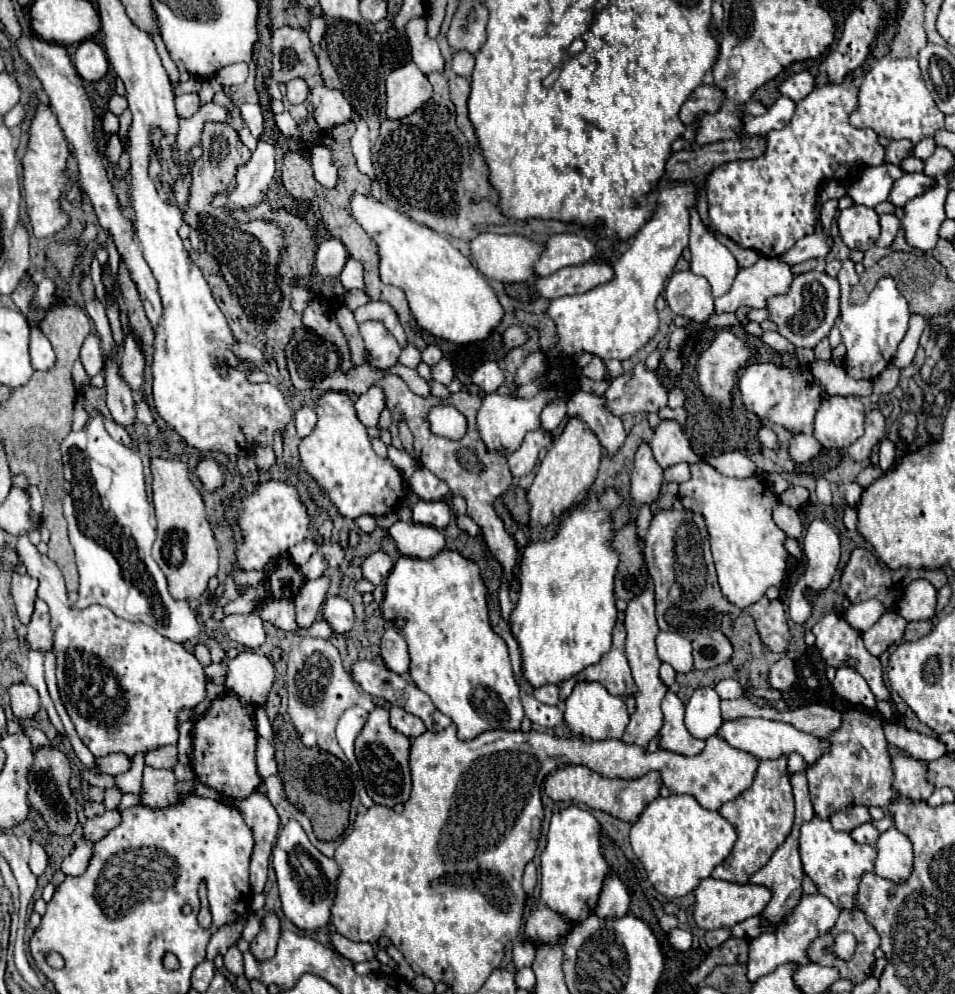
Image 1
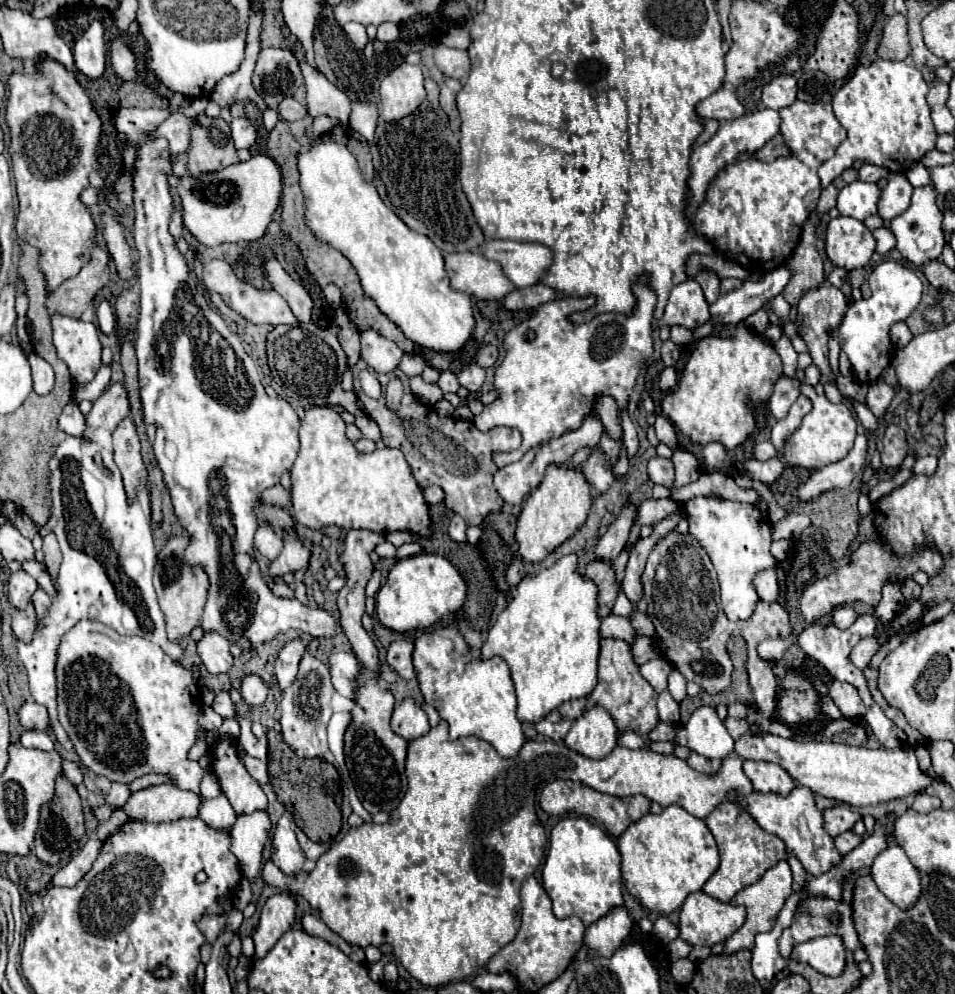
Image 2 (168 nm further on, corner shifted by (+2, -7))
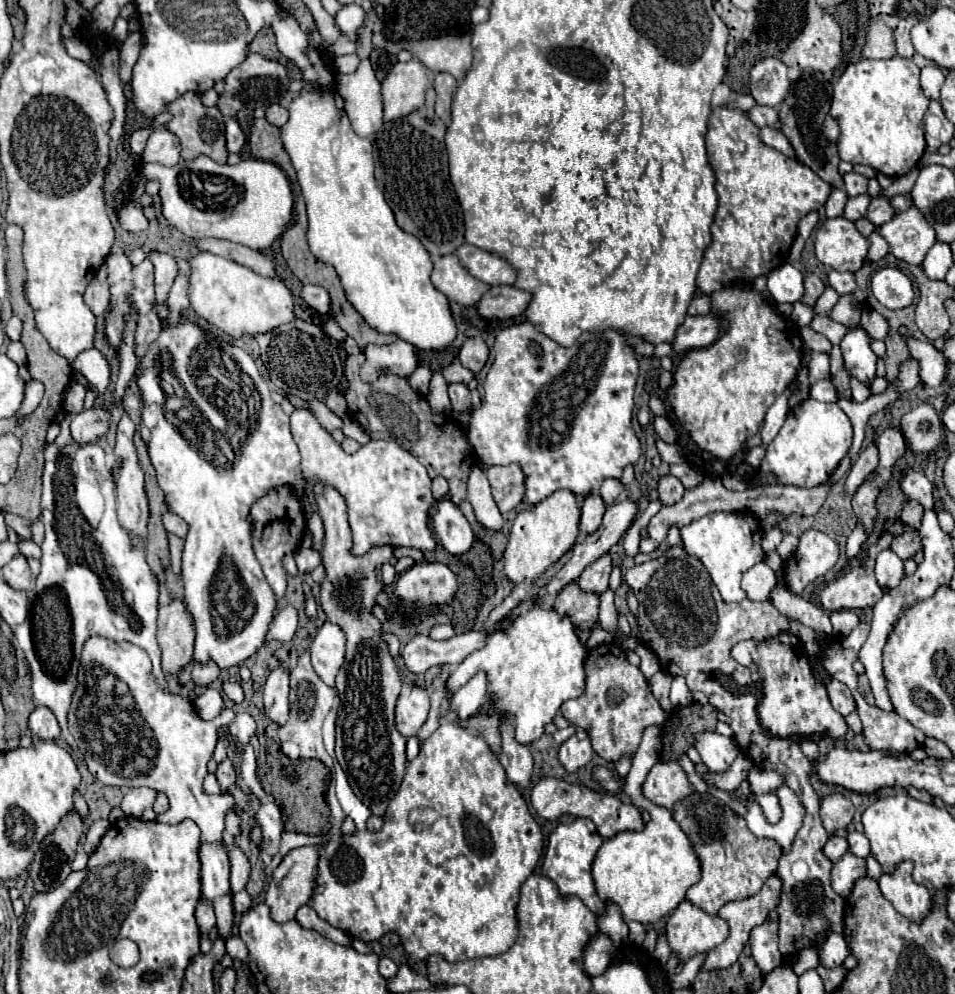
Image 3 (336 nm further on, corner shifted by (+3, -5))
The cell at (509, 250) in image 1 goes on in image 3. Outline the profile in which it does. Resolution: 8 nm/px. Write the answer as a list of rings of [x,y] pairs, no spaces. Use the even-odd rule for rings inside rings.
[[[443,255],[433,263],[431,283],[449,301],[455,301],[465,307],[475,305],[481,299],[481,295],[489,289],[487,283],[481,283],[479,279],[471,277],[467,269],[461,267],[455,255]]]

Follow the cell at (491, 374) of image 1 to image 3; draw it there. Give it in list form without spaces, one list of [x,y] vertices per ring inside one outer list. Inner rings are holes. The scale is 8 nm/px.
[[[453,361],[449,367],[443,369],[443,377],[447,383],[469,383],[475,375],[469,369],[465,369],[459,361]]]

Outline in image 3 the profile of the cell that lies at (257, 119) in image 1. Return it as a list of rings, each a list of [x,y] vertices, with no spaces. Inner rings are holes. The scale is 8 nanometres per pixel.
[[[227,119],[225,121],[225,139],[227,139],[227,151],[229,153],[239,153],[241,147],[245,145],[245,135],[237,123],[237,119]]]

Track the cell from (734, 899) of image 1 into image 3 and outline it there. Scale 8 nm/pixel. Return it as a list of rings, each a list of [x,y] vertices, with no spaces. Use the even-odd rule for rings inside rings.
[[[683,901],[671,913],[665,925],[665,937],[679,963],[685,963],[699,953],[711,951],[713,947],[721,945],[727,935],[729,925],[721,917],[707,915],[687,901]]]

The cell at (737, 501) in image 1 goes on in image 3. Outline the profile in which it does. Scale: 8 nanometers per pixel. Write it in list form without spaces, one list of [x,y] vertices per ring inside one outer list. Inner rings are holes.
[[[711,513],[691,521],[687,527],[681,527],[681,541],[689,555],[699,557],[725,603],[745,599],[741,577],[747,569],[765,559],[761,549],[761,525],[757,517],[745,513]]]

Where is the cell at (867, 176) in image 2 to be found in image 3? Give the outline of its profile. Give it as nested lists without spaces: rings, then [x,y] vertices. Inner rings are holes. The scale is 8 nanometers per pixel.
[[[845,173],[843,175],[843,183],[845,183],[845,193],[849,197],[857,197],[863,195],[867,191],[867,177],[859,175],[859,173]]]

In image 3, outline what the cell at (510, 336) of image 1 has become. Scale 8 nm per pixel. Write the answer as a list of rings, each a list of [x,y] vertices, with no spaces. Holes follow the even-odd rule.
[[[481,337],[467,339],[459,349],[459,361],[463,363],[463,367],[467,367],[473,373],[479,373],[483,369],[487,357],[489,357],[489,349]]]

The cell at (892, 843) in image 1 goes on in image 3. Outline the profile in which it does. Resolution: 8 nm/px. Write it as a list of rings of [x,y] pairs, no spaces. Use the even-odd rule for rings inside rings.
[[[909,861],[899,863],[893,875],[887,875],[887,873],[881,875],[879,887],[885,899],[889,899],[891,905],[901,915],[905,915],[907,919],[915,923],[921,923],[931,913],[933,897],[927,891],[927,887],[913,881],[911,867],[913,865]]]

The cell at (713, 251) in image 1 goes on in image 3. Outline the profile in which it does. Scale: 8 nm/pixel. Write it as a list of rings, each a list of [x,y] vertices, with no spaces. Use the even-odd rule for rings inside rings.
[[[697,295],[687,309],[687,315],[709,315],[709,313],[711,313],[711,301],[707,295]]]

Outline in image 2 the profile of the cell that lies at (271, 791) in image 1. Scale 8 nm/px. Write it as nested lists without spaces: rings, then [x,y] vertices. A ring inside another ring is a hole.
[[[240,747],[240,753],[244,757],[244,763],[250,771],[250,775],[260,783],[260,785],[268,785],[270,783],[270,777],[268,777],[268,771],[266,771],[266,763],[262,763],[260,759],[254,759],[250,755],[246,755],[246,751]]]

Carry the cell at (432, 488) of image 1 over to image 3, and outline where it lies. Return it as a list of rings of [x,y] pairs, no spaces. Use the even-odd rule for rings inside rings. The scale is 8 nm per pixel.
[[[435,477],[433,479],[433,497],[439,501],[443,497],[449,495],[449,487],[447,487],[447,481],[443,477]]]

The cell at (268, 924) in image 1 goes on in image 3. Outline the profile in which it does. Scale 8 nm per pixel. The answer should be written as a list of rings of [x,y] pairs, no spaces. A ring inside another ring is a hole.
[[[307,845],[307,847],[297,847],[295,851],[289,851],[281,865],[273,871],[269,889],[265,895],[265,903],[271,907],[271,917],[277,923],[285,923],[295,919],[295,913],[301,905],[305,905],[315,889],[315,875],[317,875],[317,861],[319,861],[319,851],[321,845]]]

